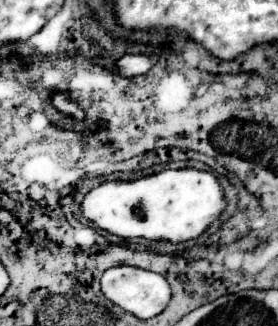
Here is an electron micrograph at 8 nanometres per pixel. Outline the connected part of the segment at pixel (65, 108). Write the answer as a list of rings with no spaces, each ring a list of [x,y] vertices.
[[[68,90],[50,92],[50,104],[52,104],[60,114],[72,118],[74,122],[84,122],[84,120],[86,120],[86,110],[70,96]]]

